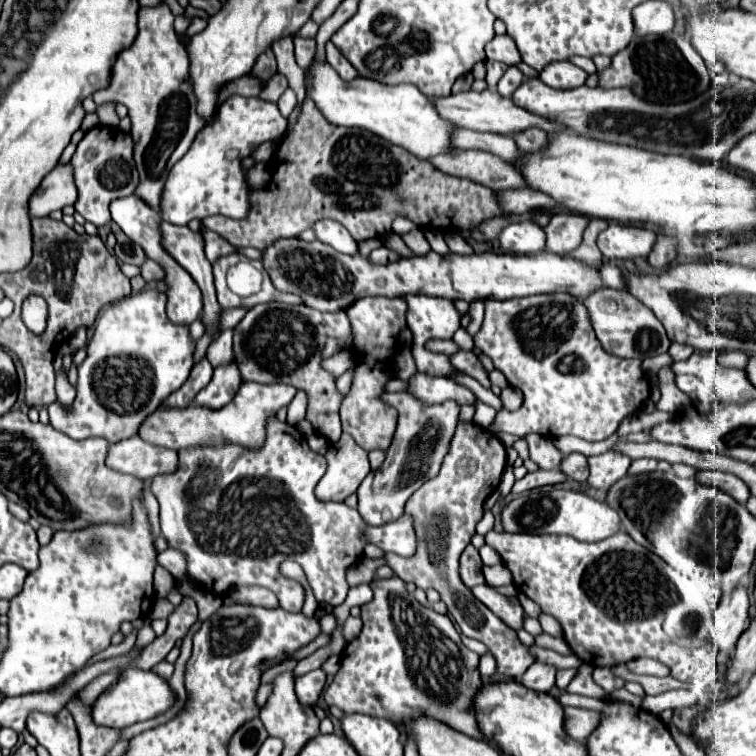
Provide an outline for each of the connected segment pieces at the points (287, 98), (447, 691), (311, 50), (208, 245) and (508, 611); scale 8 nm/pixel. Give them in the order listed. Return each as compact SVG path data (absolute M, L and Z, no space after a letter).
M287 89L283 95L281 95L281 99L277 101L277 105L279 105L279 111L285 115L285 117L289 117L289 113L295 109L295 105L297 105L297 97L295 97L295 91L293 89Z
M399 577L373 579L373 601L361 607L363 631L357 639L345 645L341 667L325 691L325 703L337 705L345 713L365 713L373 717L387 717L391 721L401 721L409 717L429 715L445 721L453 729L467 733L475 739L485 739L477 727L473 699L481 687L479 677L479 655L471 653L463 643L447 615L439 615L433 609L417 603L417 599L407 591L407 585Z
M295 35L293 41L295 41L295 59L297 59L297 65L299 65L301 69L307 69L307 67L309 67L309 61L313 59L313 55L315 55L315 51L317 51L315 39Z
M203 229L203 237L205 237L205 253L211 263L221 255L235 253L235 247L229 241L223 241L223 237L219 237L215 231Z
M477 585L477 587L473 587L473 591L475 591L475 597L481 603L485 603L511 629L519 631L523 627L525 611L523 611L517 597L505 597L505 595L501 595L497 589L493 589L489 585Z

